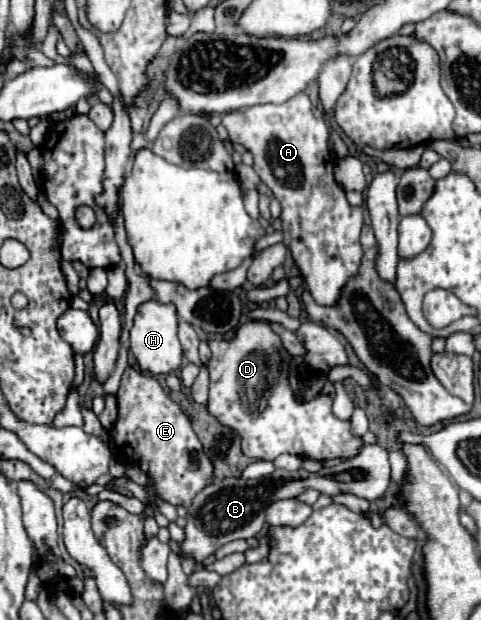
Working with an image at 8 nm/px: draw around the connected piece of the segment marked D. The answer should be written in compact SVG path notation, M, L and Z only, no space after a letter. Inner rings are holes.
M247 322L237 330L233 340L211 340L209 348L213 356L207 362L211 376L207 408L223 426L239 432L243 454L273 462L279 454L289 452L323 462L329 458L347 460L359 452L361 438L351 434L349 422L341 422L333 416L329 396L319 394L305 404L295 400L285 370L291 358L283 352L281 340L269 322Z

